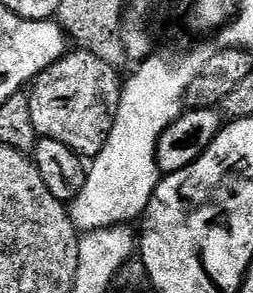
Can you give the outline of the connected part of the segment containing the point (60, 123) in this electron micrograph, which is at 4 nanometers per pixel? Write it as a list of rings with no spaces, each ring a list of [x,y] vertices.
[[[80,49],[67,52],[59,62],[53,62],[34,79],[28,90],[36,133],[43,138],[60,140],[60,144],[72,148],[79,156],[98,155],[109,138],[114,113],[121,99],[123,83],[114,69],[103,58]]]

